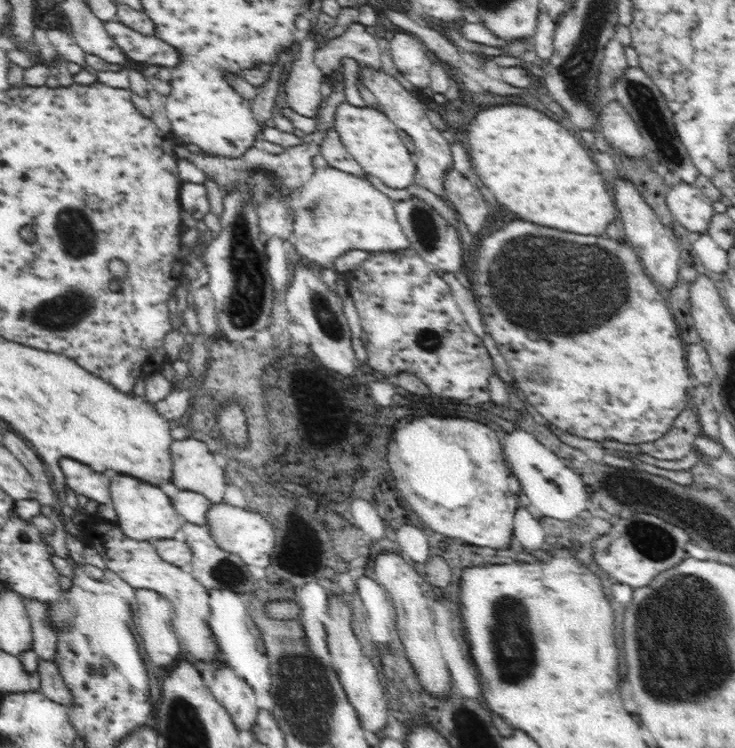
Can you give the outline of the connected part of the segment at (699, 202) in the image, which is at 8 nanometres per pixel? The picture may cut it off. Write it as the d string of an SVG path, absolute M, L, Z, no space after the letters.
M680 180L667 190L666 204L672 220L687 229L687 233L707 233L715 214L711 200L694 184L682 183Z

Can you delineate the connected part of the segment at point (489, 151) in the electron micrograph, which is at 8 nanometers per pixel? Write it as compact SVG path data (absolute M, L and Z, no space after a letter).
M508 104L508 106L494 106L486 108L476 114L468 128L468 146L470 146L470 162L484 182L484 186L494 194L494 198L506 206L508 210L516 212L520 218L536 222L540 226L558 228L564 232L574 234L604 234L606 226L616 218L614 197L610 196L604 178L598 172L588 150L578 142L572 132L550 120L538 110L528 106Z

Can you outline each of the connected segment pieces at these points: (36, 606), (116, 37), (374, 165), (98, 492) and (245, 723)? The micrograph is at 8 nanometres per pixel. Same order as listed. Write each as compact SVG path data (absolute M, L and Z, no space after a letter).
M34 599L23 600L32 629L34 651L40 659L53 661L56 658L56 633L47 613L48 604Z
M118 20L105 22L104 26L108 36L123 50L131 63L149 62L166 68L180 64L180 53L176 48L156 36L136 32Z
M343 102L337 106L334 113L334 128L338 131L339 139L349 156L360 164L366 176L375 176L393 189L405 189L412 185L417 167L397 133L398 128L384 112L374 107L356 107Z
M69 458L60 459L59 466L65 475L65 484L70 487L70 490L76 494L87 496L99 504L110 504L111 480L104 474L90 470L88 466Z
M220 662L220 665L221 668L214 672L214 683L209 687L209 690L215 697L215 700L228 711L228 715L230 715L234 726L236 726L239 731L248 730L248 732L251 732L260 710L257 706L255 690L245 682L245 680L238 679L238 675L236 675L227 664L224 666L224 664Z

